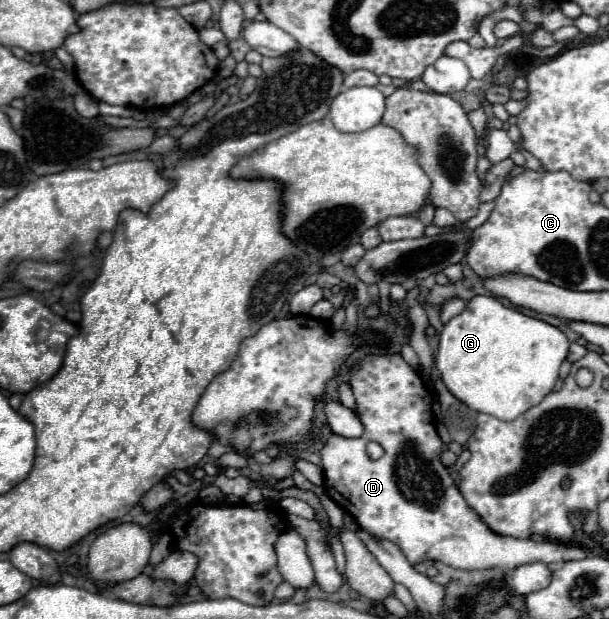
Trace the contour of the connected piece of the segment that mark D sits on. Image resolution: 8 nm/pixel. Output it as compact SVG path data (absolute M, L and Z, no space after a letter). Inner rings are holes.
M393 353L393 355L365 355L361 361L357 361L357 363L353 365L349 385L351 385L351 389L353 389L355 403L357 403L355 413L359 415L359 419L361 419L361 423L363 423L363 427L365 427L365 433L363 433L361 437L357 437L357 439L347 439L347 437L341 437L341 435L331 433L331 437L327 439L327 443L325 443L323 449L321 449L321 467L323 467L323 477L325 477L325 493L327 493L343 511L347 511L347 513L359 523L359 527L367 529L369 533L373 533L373 535L377 535L377 537L383 537L383 539L393 541L393 543L405 553L405 557L407 557L411 563L421 563L421 561L431 559L431 561L441 561L441 563L445 563L445 565L451 565L451 567L457 567L457 569L491 569L491 567L497 567L497 569L501 569L501 571L511 571L511 569L515 569L515 567L519 567L519 565L533 563L533 561L543 561L543 563L549 563L549 565L557 565L557 563L565 563L565 561L585 559L585 557L591 555L587 549L575 547L575 545L571 545L571 543L513 539L513 537L501 537L501 535L489 531L489 527L475 515L475 511L467 507L463 495L459 493L457 485L453 483L453 479L451 479L451 475L449 475L449 469L443 465L443 461L441 461L443 441L441 441L441 437L437 435L437 429L435 429L435 423L433 423L431 395L429 395L429 391L425 389L421 375L419 375L409 363L405 363L405 359L403 359L401 355L397 355L397 353ZM369 441L377 441L377 443L385 449L385 455L383 455L381 459L371 459L371 457L367 457L365 445L367 445Z

